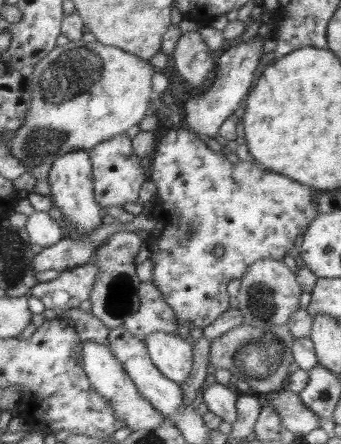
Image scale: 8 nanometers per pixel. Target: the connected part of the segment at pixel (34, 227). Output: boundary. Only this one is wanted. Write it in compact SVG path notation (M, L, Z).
M34 211L25 225L31 243L43 248L58 243L66 235L65 228L50 217L49 211Z

